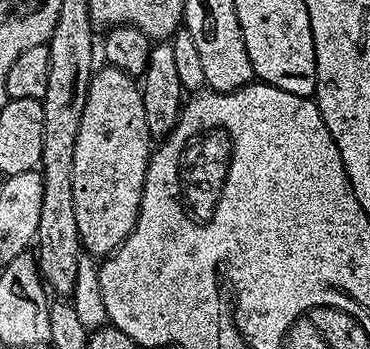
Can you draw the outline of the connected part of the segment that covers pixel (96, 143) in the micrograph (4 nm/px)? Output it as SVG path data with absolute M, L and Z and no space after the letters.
M116 68L98 69L87 87L77 147L73 149L73 214L77 214L77 234L86 255L110 256L133 230L152 151L153 137L145 126L140 85Z

